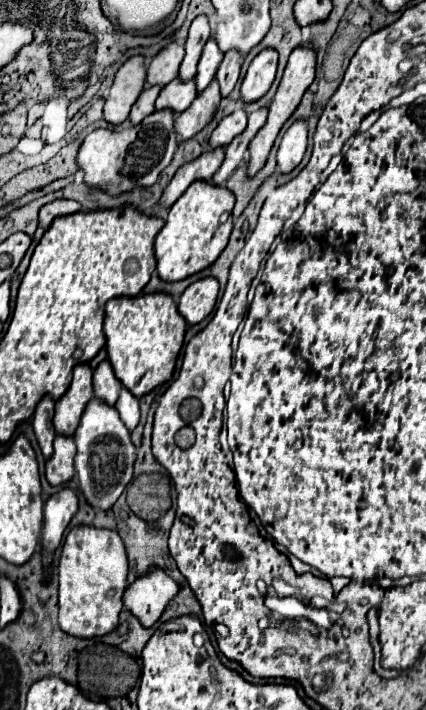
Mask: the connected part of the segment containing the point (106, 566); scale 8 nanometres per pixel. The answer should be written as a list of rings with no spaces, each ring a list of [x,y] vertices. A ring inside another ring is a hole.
[[[94,526],[74,528],[62,546],[58,562],[60,584],[60,628],[74,638],[98,638],[110,634],[118,626],[118,616],[124,608],[122,596],[128,586],[128,558],[122,538],[112,530]]]

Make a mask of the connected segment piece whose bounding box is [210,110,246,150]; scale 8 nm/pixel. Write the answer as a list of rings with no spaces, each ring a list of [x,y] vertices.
[[[236,110],[232,114],[228,114],[218,128],[212,132],[210,136],[210,148],[222,148],[228,146],[240,132],[244,132],[246,128],[246,112],[244,110]]]

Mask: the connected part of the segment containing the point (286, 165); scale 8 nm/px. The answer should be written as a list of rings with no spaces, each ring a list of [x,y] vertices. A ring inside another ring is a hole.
[[[298,120],[288,128],[288,132],[284,134],[284,138],[280,142],[280,148],[276,154],[276,172],[278,174],[288,174],[302,162],[302,156],[306,152],[306,142],[308,142],[306,122]]]

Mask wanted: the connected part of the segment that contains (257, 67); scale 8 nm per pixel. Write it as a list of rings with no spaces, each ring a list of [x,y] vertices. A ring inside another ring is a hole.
[[[272,48],[262,50],[248,66],[248,72],[244,76],[244,82],[240,86],[240,100],[250,104],[260,100],[272,86],[276,78],[276,64],[278,56],[272,52]]]

